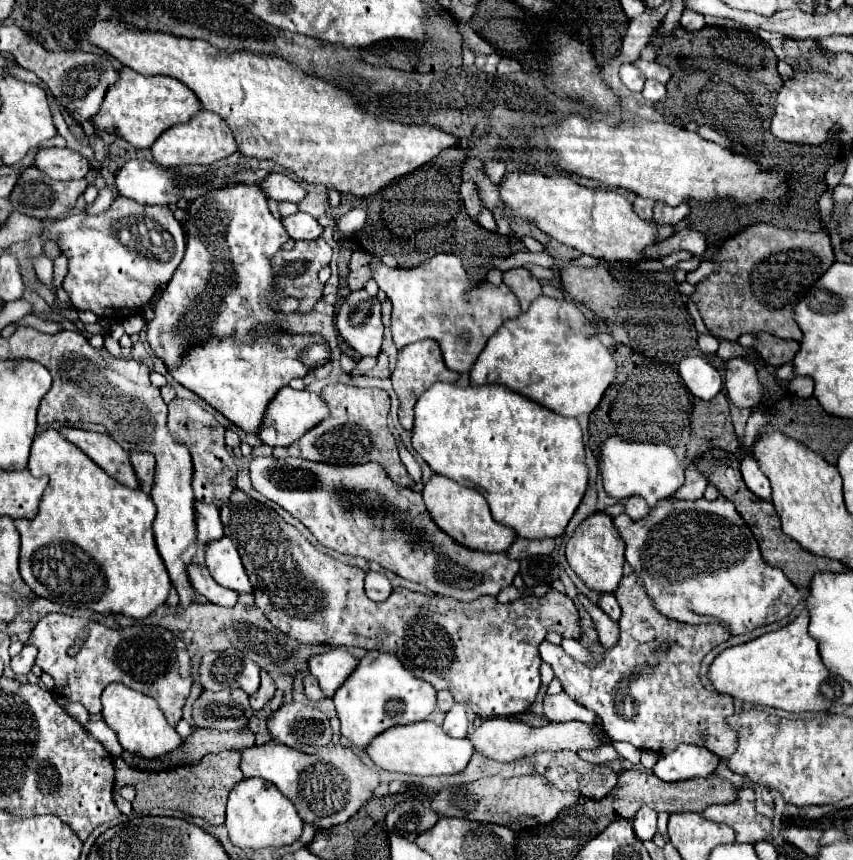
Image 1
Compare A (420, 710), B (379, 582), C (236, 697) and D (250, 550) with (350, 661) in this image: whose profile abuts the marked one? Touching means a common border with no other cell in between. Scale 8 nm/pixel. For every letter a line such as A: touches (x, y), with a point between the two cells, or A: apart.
A: touches (346, 679)
B: apart
C: apart
D: touches (338, 646)

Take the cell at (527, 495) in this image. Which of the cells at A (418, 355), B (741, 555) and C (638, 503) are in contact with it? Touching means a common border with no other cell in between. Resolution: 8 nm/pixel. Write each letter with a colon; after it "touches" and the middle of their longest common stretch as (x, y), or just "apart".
A: touches (420, 396)
B: apart
C: apart

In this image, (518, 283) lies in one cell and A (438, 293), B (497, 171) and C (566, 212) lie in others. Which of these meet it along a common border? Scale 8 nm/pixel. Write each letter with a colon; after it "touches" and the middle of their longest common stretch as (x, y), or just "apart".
A: touches (513, 294)
B: apart
C: apart

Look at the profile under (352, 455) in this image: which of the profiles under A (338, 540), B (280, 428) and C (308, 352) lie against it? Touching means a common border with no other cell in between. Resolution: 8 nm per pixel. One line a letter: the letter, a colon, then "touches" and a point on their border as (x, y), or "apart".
A: touches (354, 464)
B: touches (317, 423)
C: apart

